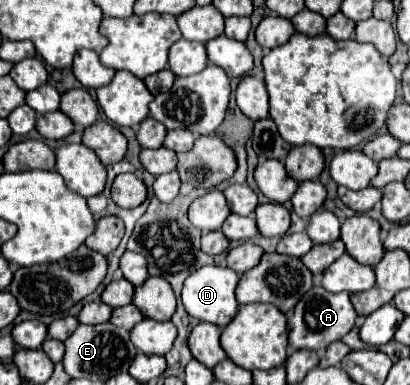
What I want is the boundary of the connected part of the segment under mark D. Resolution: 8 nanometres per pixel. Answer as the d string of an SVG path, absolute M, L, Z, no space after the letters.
M203 266L203 268L191 272L191 276L187 276L187 280L183 284L183 294L181 294L183 306L189 316L193 316L201 322L211 322L211 324L217 324L219 328L225 328L233 320L233 316L239 308L239 304L235 300L237 284L239 284L239 276L231 268Z

